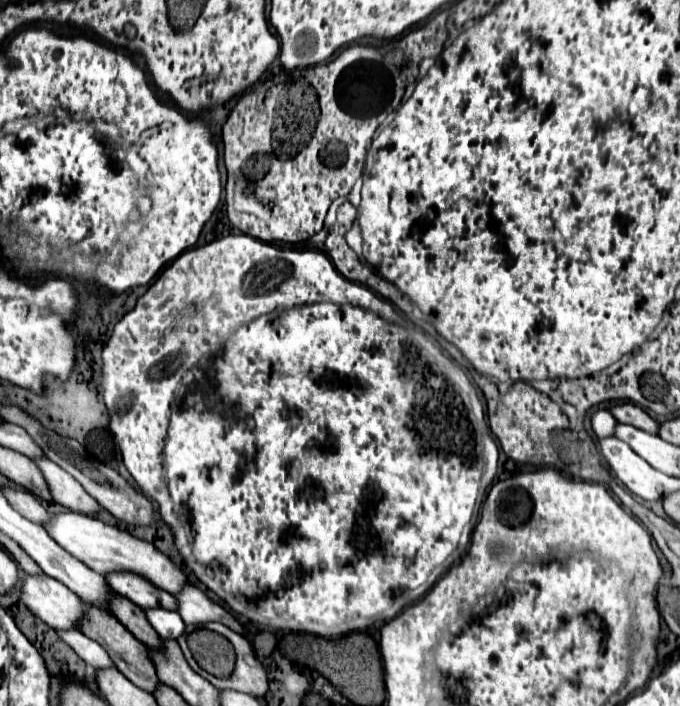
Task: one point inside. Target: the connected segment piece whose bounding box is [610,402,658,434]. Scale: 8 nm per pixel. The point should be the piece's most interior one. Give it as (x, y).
(627, 413)

